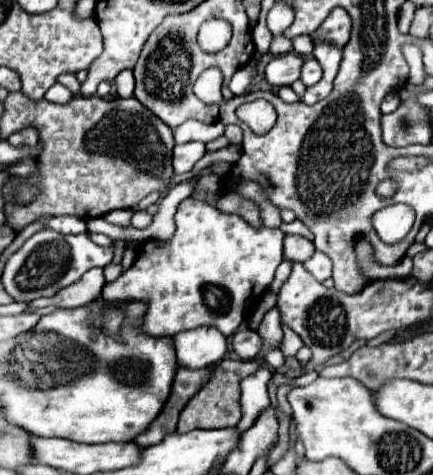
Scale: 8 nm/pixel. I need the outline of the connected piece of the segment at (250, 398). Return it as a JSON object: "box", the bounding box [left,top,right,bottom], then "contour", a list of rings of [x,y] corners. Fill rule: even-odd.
{"box":[238,368,272,430],"contour":[[[260,368],[256,374],[246,376],[242,380],[242,420],[238,422],[240,430],[248,430],[258,414],[262,414],[262,410],[270,408],[270,398],[266,392],[266,384],[272,378],[272,372],[268,368]]]}

